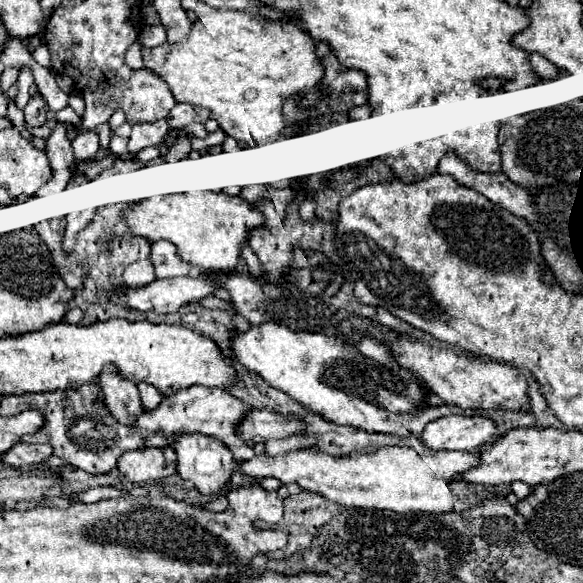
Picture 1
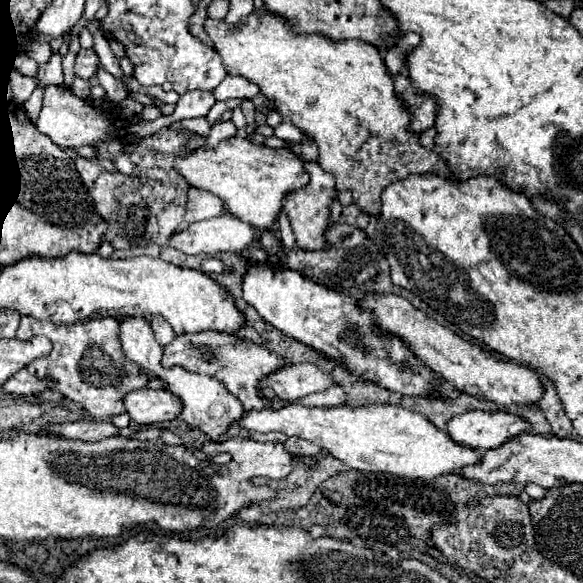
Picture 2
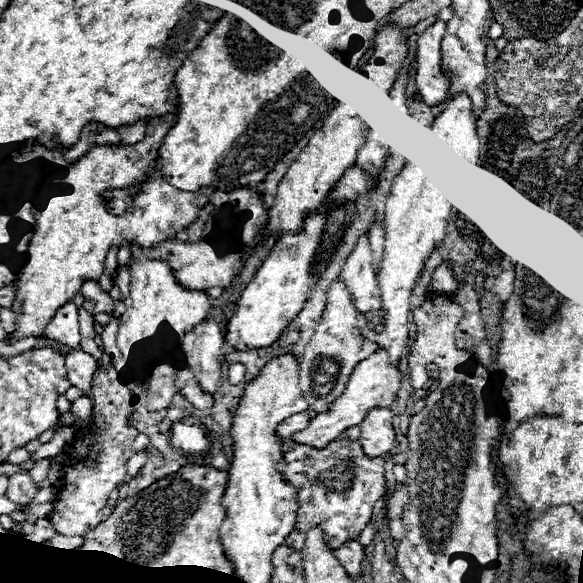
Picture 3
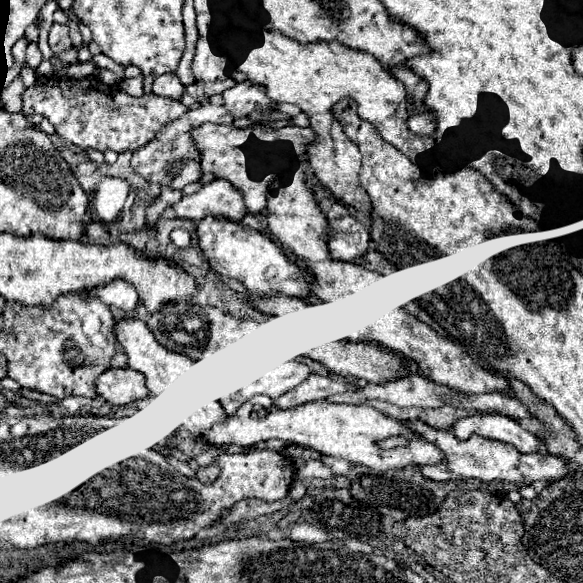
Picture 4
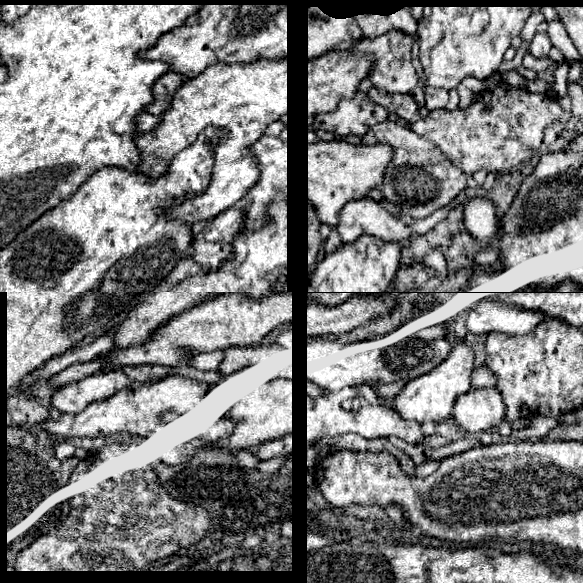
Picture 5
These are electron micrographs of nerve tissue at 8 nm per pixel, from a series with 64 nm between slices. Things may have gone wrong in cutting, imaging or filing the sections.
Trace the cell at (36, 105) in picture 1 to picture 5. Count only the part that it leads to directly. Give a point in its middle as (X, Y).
(539, 48)

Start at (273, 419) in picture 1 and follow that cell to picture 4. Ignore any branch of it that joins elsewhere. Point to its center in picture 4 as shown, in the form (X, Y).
(316, 388)

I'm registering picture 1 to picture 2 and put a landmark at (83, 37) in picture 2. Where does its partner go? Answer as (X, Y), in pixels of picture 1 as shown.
(28, 78)

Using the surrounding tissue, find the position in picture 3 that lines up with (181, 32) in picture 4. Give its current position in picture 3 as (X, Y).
(25, 352)

